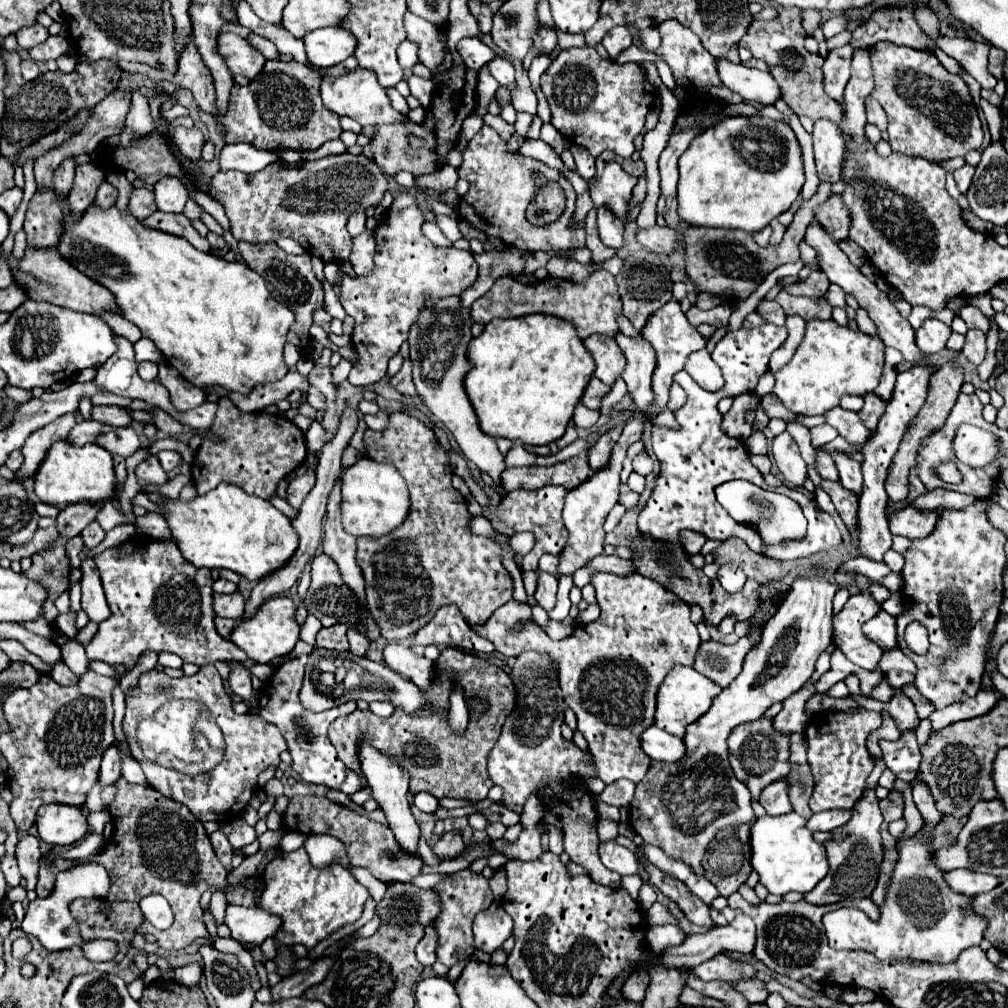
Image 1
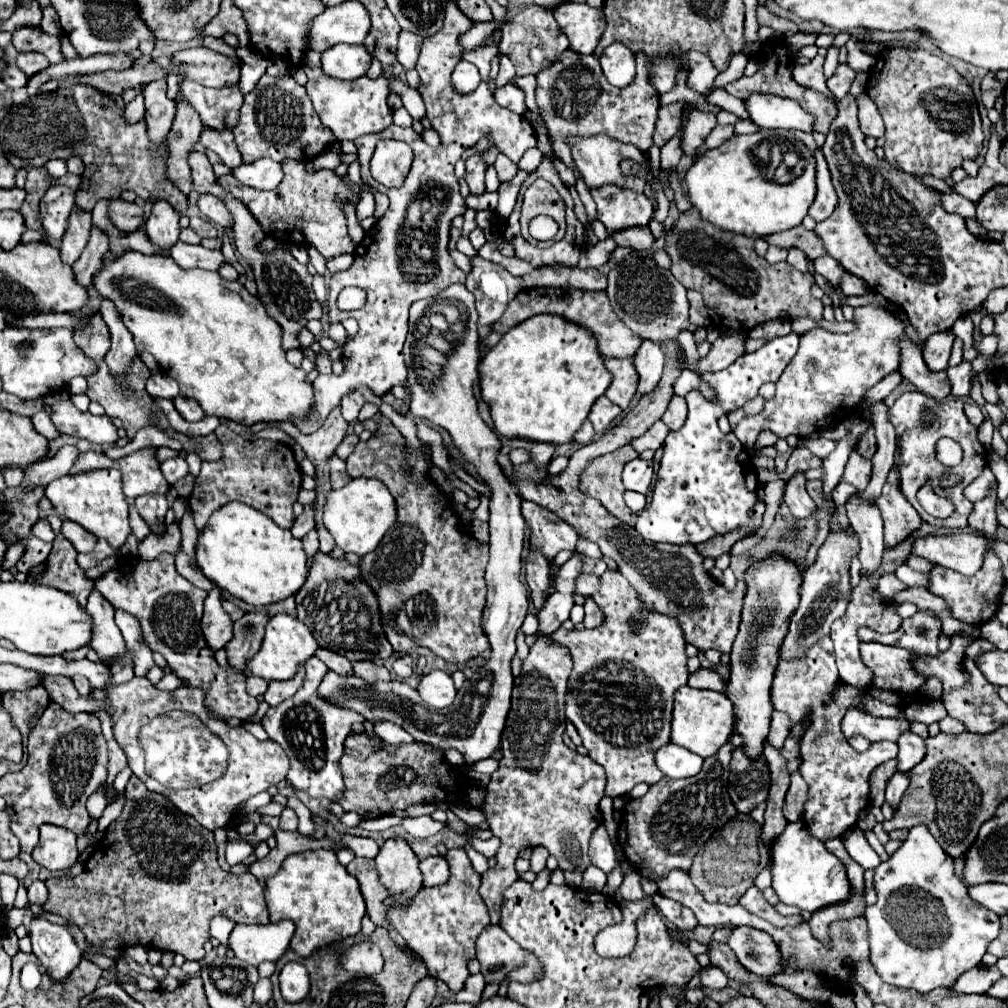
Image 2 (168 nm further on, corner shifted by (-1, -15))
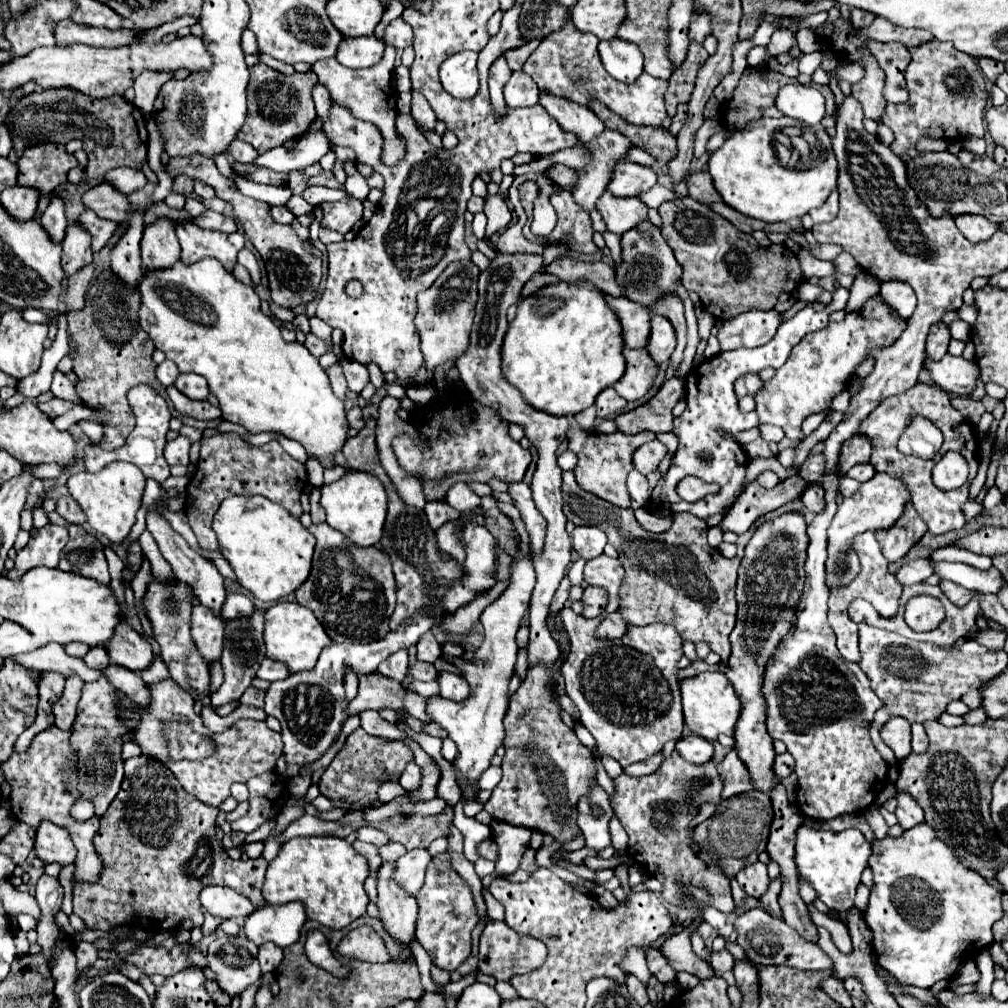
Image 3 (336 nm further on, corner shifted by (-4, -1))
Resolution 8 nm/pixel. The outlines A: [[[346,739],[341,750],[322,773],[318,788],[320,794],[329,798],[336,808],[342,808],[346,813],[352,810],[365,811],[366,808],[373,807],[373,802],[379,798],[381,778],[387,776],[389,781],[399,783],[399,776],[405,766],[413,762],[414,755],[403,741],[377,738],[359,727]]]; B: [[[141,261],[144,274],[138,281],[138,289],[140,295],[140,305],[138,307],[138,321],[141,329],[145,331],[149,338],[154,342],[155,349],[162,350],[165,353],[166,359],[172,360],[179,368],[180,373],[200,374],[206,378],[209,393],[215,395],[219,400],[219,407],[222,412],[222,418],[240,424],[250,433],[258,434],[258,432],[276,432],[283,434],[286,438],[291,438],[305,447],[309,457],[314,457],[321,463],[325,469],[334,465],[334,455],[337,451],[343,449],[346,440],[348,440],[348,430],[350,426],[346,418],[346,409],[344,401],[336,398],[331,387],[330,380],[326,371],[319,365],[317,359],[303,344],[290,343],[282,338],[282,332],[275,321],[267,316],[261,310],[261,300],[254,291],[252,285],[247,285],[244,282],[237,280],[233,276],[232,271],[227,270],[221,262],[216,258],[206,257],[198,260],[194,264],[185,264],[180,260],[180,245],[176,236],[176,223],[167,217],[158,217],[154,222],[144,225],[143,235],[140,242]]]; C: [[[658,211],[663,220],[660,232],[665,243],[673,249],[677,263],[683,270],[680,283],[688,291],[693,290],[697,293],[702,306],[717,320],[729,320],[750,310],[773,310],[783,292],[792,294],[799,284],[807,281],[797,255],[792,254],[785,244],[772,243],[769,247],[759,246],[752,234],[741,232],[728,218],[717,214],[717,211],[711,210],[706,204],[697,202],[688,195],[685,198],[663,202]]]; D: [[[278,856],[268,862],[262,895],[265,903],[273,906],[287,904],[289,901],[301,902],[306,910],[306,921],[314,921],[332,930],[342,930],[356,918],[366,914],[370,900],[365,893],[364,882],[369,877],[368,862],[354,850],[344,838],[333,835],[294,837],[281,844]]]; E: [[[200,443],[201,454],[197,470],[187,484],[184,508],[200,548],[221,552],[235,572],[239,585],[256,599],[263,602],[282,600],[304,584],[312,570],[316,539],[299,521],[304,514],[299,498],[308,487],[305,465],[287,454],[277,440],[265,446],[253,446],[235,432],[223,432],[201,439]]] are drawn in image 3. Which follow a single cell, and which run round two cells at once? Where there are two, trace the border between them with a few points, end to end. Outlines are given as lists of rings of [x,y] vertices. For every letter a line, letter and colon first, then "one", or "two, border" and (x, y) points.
A: one
B: two, border (179, 260), (168, 267), (144, 269)
C: one
D: one
E: two, border (298, 519), (279, 503), (263, 495), (230, 495), (220, 502), (211, 523), (218, 549)

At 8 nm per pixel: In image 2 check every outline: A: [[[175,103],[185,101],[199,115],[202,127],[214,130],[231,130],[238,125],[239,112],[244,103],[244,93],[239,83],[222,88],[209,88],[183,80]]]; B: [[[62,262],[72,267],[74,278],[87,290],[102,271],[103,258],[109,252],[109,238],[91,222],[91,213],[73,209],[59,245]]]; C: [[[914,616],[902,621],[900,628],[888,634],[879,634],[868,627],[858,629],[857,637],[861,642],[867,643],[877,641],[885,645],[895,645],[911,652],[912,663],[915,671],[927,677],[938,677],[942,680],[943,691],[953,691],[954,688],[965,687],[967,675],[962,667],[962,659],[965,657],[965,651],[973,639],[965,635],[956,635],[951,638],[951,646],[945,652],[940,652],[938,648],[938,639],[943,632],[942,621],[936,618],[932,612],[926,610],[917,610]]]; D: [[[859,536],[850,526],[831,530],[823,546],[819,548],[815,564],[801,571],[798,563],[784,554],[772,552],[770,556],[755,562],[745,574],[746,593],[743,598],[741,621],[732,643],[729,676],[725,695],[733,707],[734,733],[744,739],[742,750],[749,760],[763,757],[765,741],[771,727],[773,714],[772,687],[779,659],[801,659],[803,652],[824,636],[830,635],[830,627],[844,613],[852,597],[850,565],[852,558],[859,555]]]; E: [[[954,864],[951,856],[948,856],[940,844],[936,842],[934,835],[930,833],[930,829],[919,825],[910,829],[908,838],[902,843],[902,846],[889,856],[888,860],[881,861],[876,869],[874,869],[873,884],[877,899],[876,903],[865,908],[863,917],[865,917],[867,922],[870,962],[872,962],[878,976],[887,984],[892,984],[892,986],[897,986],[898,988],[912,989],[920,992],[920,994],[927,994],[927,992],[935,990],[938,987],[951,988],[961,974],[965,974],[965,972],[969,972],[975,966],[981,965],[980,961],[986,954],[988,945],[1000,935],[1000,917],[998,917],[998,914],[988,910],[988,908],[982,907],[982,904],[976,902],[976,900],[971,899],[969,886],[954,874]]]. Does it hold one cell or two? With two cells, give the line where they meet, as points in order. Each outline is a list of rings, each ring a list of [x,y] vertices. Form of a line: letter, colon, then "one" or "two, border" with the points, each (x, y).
A: one
B: two, border (92, 226), (86, 244), (72, 266)
C: two, border (941, 652), (930, 656), (913, 654)
D: two, border (803, 571), (800, 597), (797, 607), (789, 619), (785, 638), (778, 648), (779, 658)
E: one

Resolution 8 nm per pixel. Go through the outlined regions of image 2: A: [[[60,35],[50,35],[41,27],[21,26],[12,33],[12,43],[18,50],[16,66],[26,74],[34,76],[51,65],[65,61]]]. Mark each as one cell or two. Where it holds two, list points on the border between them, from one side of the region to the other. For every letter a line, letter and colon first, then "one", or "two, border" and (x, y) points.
A: two, border (19, 53), (36, 51), (41, 53), (50, 65)

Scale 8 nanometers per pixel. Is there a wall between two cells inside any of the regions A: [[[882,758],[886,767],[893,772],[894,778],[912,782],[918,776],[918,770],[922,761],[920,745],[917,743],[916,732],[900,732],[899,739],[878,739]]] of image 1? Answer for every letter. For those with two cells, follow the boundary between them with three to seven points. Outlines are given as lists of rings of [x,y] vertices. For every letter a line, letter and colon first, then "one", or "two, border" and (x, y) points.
A: one

